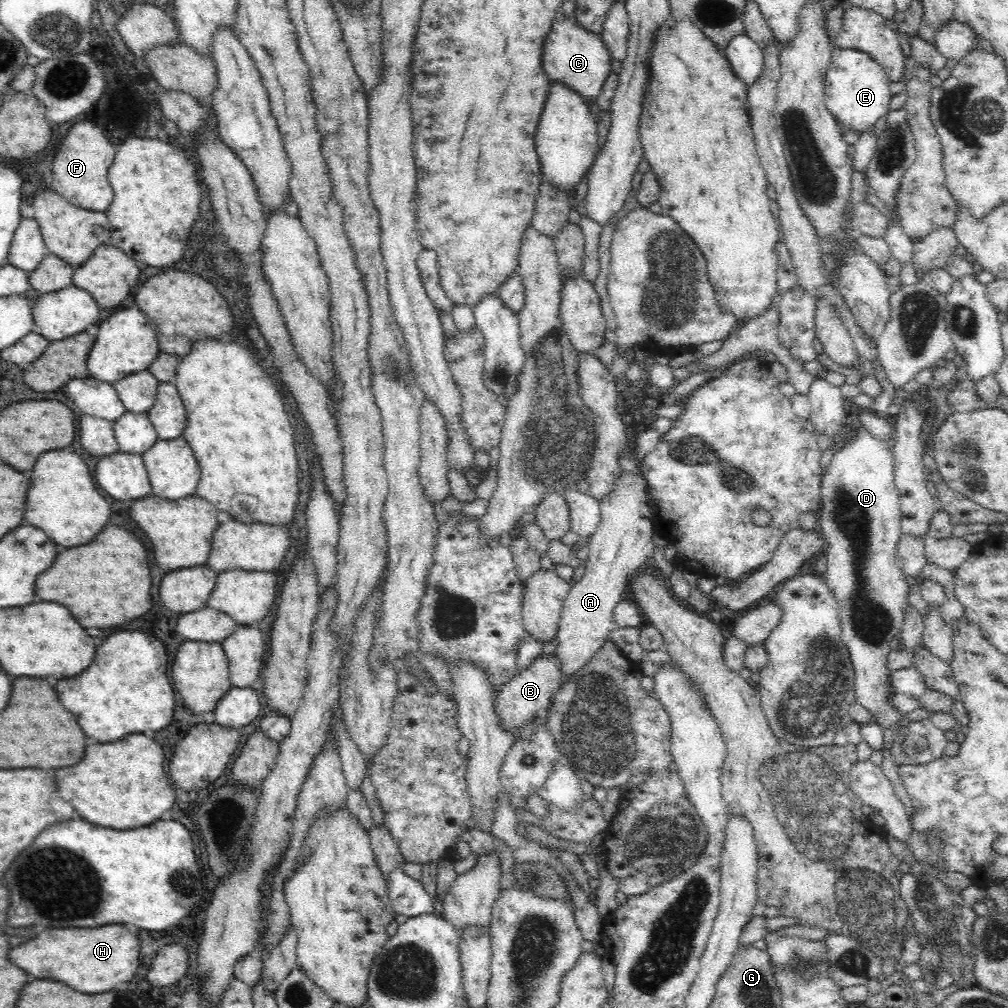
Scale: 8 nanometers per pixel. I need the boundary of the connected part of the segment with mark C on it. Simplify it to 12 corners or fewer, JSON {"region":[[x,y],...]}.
{"region":[[558,12],[543,44],[552,82],[596,102],[609,78],[600,36]]}

